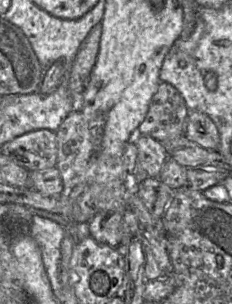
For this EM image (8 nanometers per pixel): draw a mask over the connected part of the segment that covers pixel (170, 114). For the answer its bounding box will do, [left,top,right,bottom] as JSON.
[138,82,188,143]

